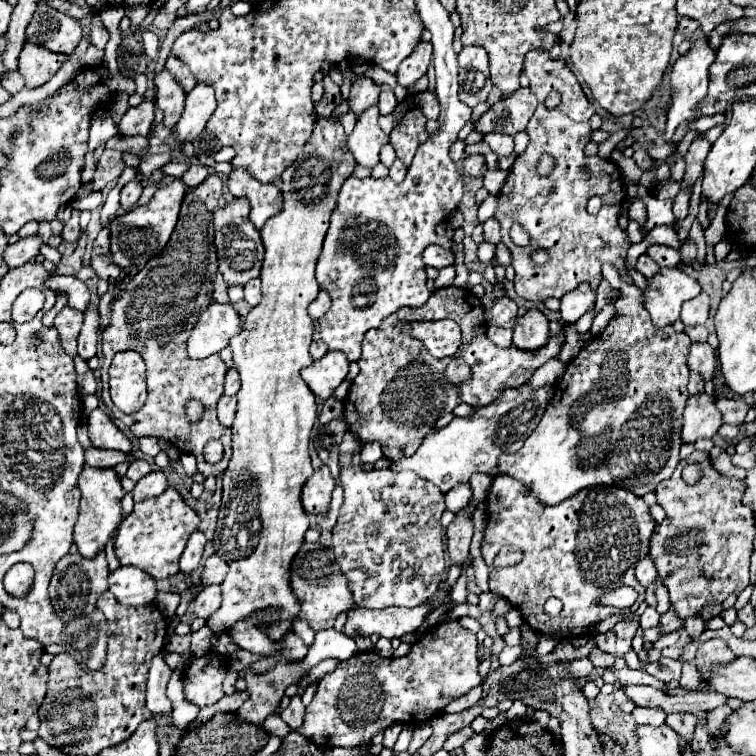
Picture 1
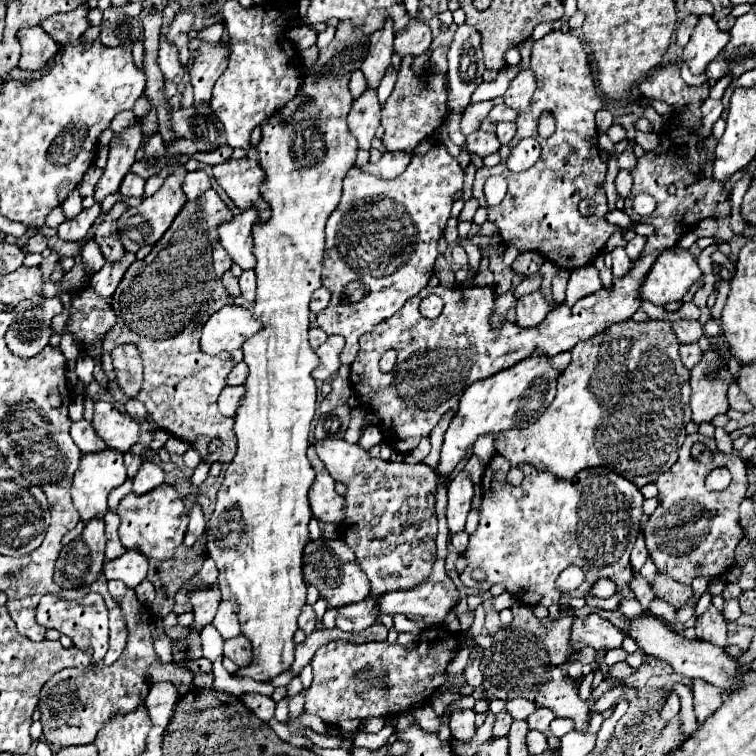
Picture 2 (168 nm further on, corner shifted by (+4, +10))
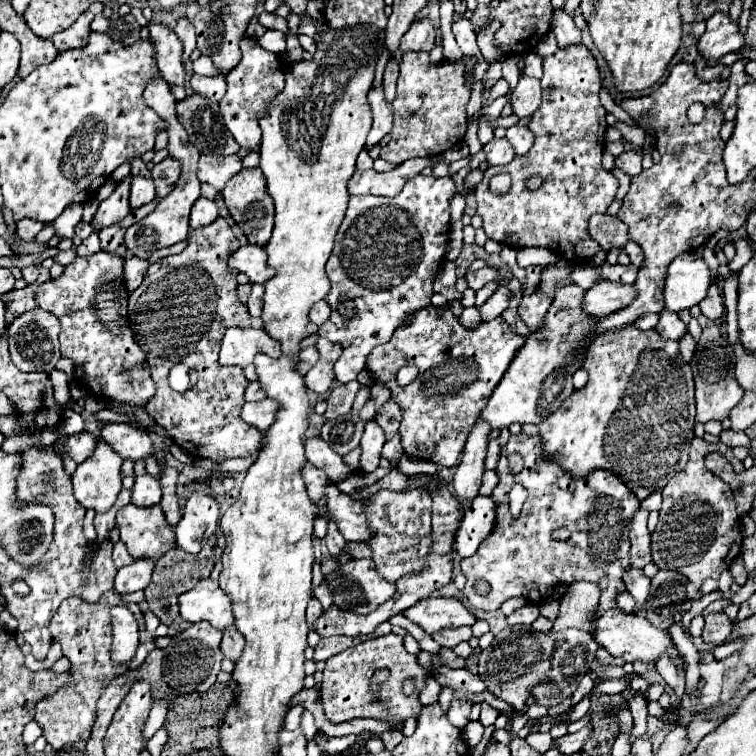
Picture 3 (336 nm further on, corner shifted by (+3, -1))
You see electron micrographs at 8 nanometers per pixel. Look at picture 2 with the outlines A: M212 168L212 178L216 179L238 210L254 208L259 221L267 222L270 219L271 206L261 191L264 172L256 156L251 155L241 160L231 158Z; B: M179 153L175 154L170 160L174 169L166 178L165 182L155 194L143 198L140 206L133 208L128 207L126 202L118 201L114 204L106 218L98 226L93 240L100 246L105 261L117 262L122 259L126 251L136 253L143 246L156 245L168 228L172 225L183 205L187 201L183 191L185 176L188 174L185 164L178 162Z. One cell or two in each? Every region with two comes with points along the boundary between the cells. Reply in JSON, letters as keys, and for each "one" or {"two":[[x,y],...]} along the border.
{"A":"one","B":{"two":[[128,207],[116,220],[119,240],[127,250]]}}

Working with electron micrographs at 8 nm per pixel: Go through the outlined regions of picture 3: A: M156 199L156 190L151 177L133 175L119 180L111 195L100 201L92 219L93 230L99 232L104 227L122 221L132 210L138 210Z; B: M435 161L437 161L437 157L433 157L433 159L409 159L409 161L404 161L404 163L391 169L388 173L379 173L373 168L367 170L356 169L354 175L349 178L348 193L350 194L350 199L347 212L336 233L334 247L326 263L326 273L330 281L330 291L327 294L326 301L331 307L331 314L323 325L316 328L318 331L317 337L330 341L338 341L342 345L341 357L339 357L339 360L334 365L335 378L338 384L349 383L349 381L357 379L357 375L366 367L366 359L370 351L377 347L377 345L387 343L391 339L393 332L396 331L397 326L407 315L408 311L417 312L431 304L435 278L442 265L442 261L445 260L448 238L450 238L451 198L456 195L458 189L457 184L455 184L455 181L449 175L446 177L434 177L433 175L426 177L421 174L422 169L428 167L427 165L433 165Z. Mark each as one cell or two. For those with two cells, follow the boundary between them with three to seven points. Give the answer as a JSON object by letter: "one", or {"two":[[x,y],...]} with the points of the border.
{"A":{"two":[[134,177],[129,185],[128,197],[128,205],[132,209]]},"B":{"two":[[420,174],[413,176],[393,196],[370,193],[350,194]]}}

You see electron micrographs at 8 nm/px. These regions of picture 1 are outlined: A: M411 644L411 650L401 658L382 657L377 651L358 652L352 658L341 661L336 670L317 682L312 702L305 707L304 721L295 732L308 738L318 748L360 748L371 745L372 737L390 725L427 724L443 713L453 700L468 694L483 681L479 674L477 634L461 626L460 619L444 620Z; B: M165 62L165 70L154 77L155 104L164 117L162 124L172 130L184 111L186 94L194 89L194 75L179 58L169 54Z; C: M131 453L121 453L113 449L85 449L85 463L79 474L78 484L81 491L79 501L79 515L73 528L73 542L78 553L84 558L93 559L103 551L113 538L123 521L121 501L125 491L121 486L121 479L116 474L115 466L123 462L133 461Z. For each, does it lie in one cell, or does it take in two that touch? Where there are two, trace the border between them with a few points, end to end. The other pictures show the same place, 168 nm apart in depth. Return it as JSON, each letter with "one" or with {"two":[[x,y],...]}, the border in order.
{"A":"one","B":{"two":[[165,70],[175,81],[186,93]]},"C":{"two":[[86,466],[110,467],[112,469]]}}

